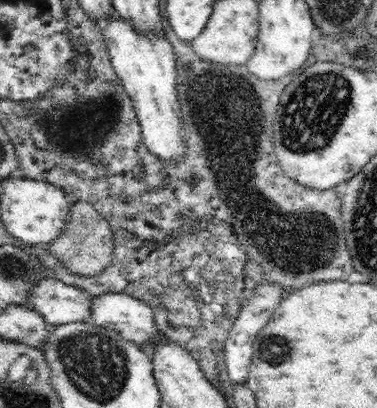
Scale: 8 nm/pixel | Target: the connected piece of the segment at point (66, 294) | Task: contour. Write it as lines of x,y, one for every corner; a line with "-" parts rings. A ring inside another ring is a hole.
41,279
31,290
30,305
45,320
46,328
83,321
90,315
92,301
78,287
69,287
57,279

